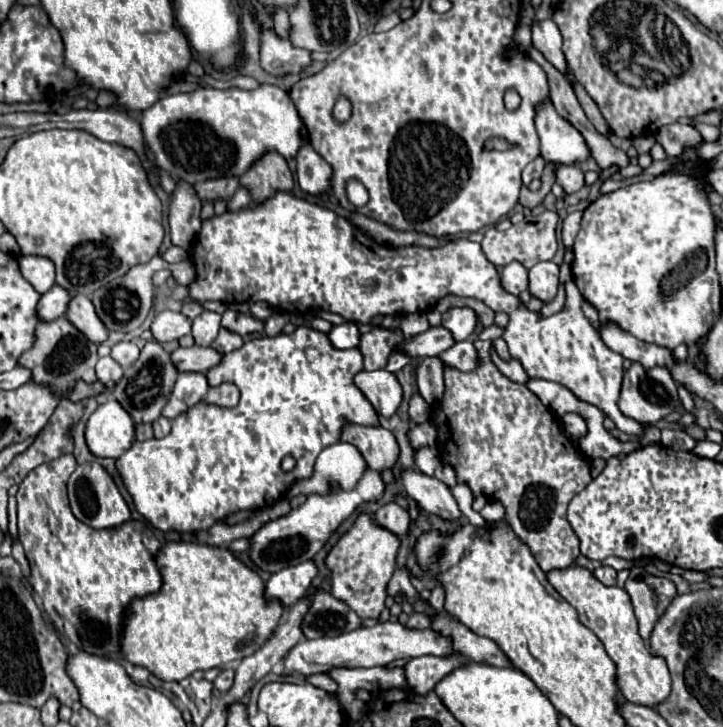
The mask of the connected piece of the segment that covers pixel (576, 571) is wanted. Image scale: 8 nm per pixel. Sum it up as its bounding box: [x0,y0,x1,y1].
[549,567,671,707]

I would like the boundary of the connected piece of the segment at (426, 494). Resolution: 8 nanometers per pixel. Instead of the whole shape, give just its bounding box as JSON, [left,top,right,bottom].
[401,471,463,521]

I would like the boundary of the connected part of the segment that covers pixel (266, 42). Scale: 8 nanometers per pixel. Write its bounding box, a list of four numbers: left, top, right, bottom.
[259,25,311,77]

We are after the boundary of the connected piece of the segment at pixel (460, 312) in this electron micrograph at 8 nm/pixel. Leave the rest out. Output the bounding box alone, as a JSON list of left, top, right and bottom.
[441,307,477,341]

